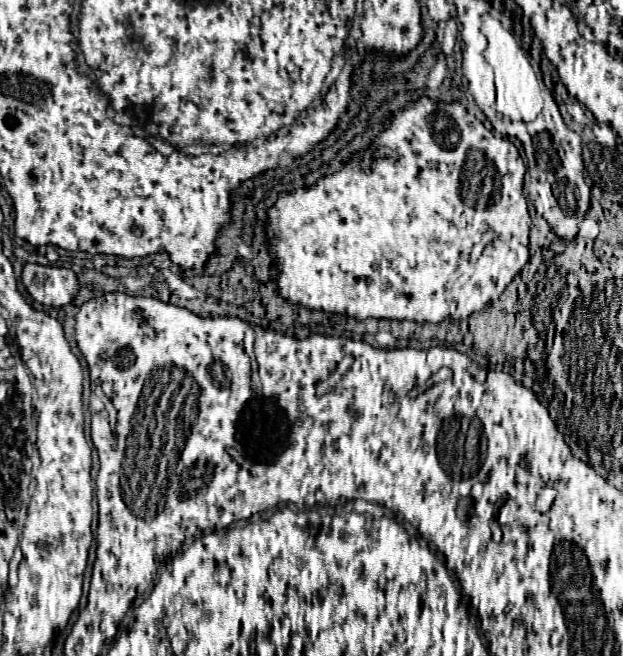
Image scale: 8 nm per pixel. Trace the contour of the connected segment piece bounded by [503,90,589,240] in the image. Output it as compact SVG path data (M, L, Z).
M545 90L545 106L535 118L535 122L511 122L505 124L503 134L515 136L521 140L527 156L529 172L529 198L553 232L563 240L573 240L577 234L577 224L589 208L589 186L583 176L583 158L581 158L581 136L575 134L563 122L557 104L551 92Z

